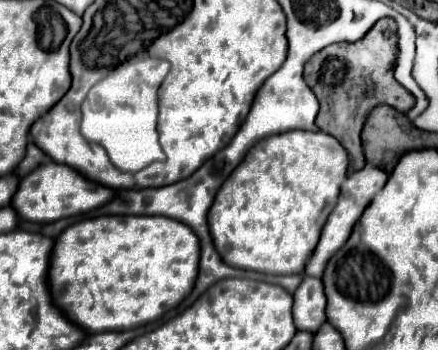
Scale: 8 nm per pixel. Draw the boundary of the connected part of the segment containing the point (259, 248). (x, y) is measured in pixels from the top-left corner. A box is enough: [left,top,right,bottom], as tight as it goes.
[208,130,348,274]

